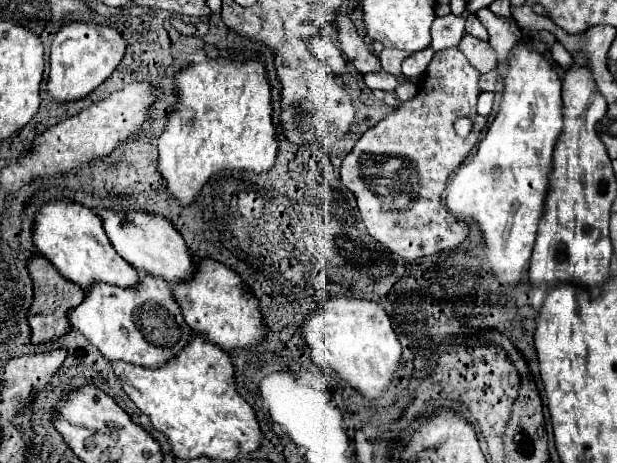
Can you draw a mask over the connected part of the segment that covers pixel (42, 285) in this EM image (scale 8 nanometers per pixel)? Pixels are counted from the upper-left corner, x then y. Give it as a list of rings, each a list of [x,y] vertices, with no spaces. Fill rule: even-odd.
[[[35,254],[27,262],[27,270],[29,270],[31,280],[33,280],[33,302],[31,302],[29,312],[27,312],[27,320],[29,320],[29,328],[31,328],[31,342],[41,344],[41,342],[61,338],[69,328],[67,308],[73,308],[75,304],[83,302],[83,290],[81,290],[81,286],[63,278],[55,270],[55,266],[41,254]]]

